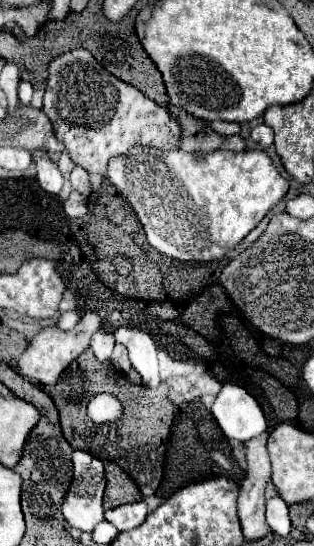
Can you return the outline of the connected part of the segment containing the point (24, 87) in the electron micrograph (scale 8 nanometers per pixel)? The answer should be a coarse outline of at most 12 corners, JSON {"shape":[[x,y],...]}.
{"shape":[[19,83],[19,103],[31,105],[33,85]]}

